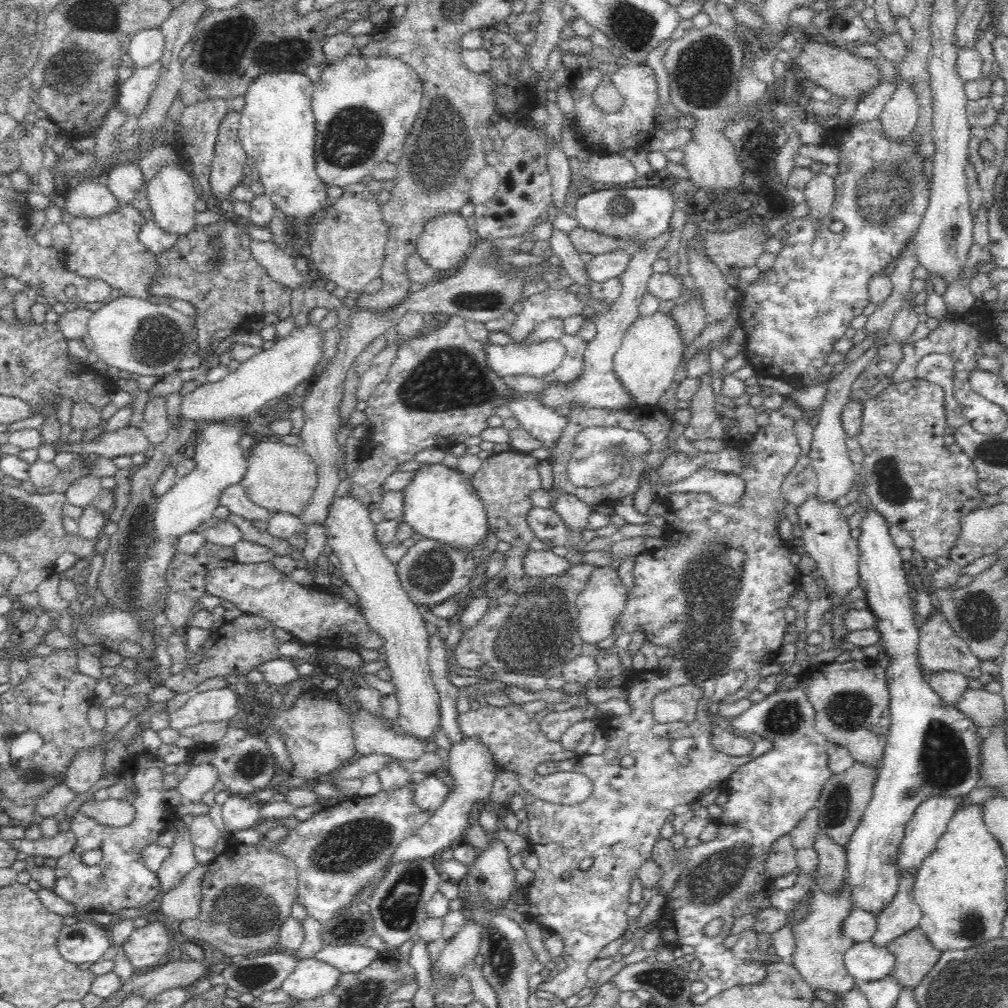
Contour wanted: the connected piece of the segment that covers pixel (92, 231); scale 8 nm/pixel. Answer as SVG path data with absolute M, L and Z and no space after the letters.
M124 205L101 217L77 217L64 212L63 222L71 230L71 241L64 251L65 268L82 278L108 283L112 300L136 298L162 304L164 297L152 295L151 286L163 279L163 270L158 264L157 255L150 252L139 239L146 221L132 205Z

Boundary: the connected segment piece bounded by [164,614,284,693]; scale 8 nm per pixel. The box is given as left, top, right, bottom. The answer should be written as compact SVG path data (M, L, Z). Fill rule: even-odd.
M243 614L240 617L231 620L230 624L228 621L224 621L224 626L222 622L222 628L219 628L218 623L218 630L214 632L214 636L210 635L210 638L200 646L198 653L204 654L202 661L200 661L199 664L187 666L176 674L171 674L164 684L166 684L170 690L174 690L174 692L181 693L190 691L195 693L197 686L200 686L205 680L224 676L246 676L251 670L258 670L262 663L280 659L281 654L279 653L278 648L280 648L284 642L274 635L272 628L273 624L269 620L250 614Z

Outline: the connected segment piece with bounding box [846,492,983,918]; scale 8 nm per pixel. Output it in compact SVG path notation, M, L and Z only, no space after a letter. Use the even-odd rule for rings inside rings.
M865 492L860 496L866 499L867 505L860 503L857 509L862 511L860 520L860 536L857 538L859 548L859 573L862 581L862 589L866 591L869 610L877 618L877 631L881 634L883 652L891 654L892 665L887 668L889 682L890 720L889 735L885 744L881 767L877 774L877 782L874 784L872 800L866 810L860 826L856 828L850 844L846 846L847 853L847 878L846 886L850 889L853 909L868 912L878 918L882 916L891 900L898 892L899 874L897 859L900 844L902 843L906 826L914 817L918 808L928 800L936 796L956 798L962 796L967 799L968 794L983 785L982 783L982 743L977 726L956 707L942 703L942 699L932 691L928 681L922 677L918 669L918 640L919 622L915 614L914 603L910 599L910 590L906 580L906 570L902 568L900 549L892 540L889 522L873 507L869 506Z

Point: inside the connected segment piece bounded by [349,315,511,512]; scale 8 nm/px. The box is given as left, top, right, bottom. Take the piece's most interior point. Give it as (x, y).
(439, 386)

